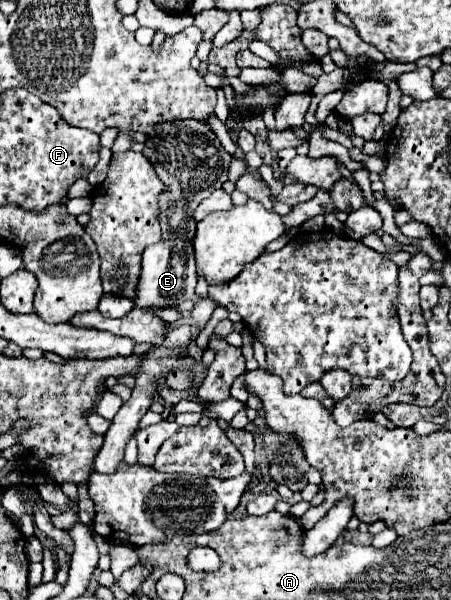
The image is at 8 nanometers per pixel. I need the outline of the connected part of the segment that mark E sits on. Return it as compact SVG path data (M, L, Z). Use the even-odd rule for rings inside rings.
M174 121L170 125L158 125L156 133L144 143L144 155L154 163L154 169L168 191L160 195L162 241L144 249L134 305L140 309L178 307L186 299L196 297L196 263L192 249L196 221L192 221L192 213L214 189L220 189L228 181L228 165L232 157L204 121Z

